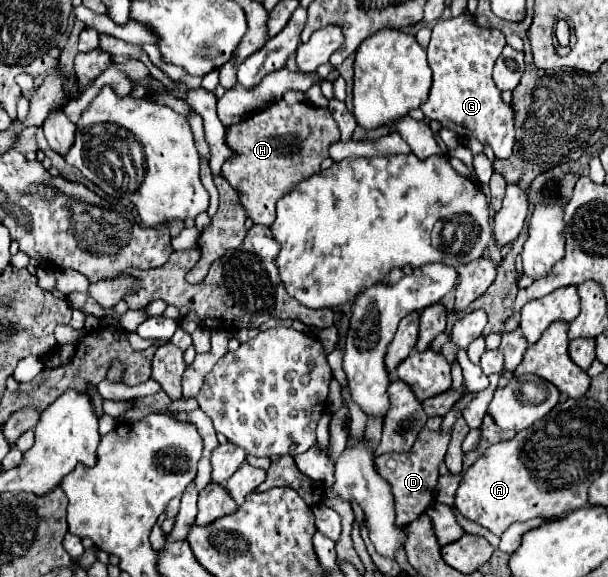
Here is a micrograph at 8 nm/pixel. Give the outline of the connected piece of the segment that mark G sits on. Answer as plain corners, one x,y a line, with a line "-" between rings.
468,16
438,20
428,44
428,62
434,72
434,82
428,100
420,106
428,120
440,122
444,128
454,130
460,138
478,138
488,144
496,158
508,158
514,150
514,120
510,104
504,104
500,90
492,80
492,68
502,48
506,46
504,34
496,28
480,28

